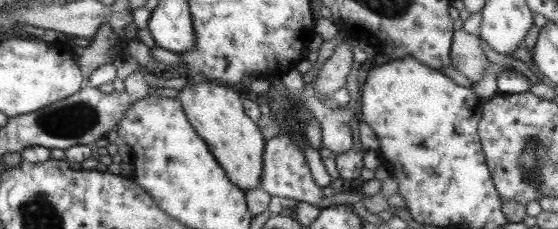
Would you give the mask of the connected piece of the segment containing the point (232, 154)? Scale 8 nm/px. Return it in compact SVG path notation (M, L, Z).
M189 78L188 85L179 90L176 98L181 103L187 120L201 140L204 140L229 182L245 192L260 186L261 161L266 140L256 123L244 113L240 101L242 95L243 89Z

